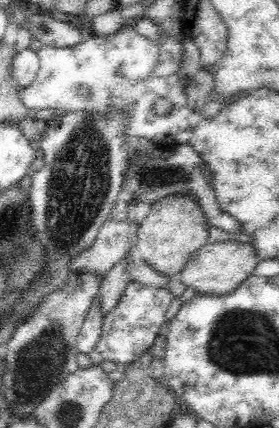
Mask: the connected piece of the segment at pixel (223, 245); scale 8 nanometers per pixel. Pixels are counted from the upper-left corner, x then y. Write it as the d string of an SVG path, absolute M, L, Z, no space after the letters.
M233 239L207 243L189 258L179 274L179 279L186 288L192 288L198 295L225 296L234 292L243 280L253 275L258 261L252 244Z

